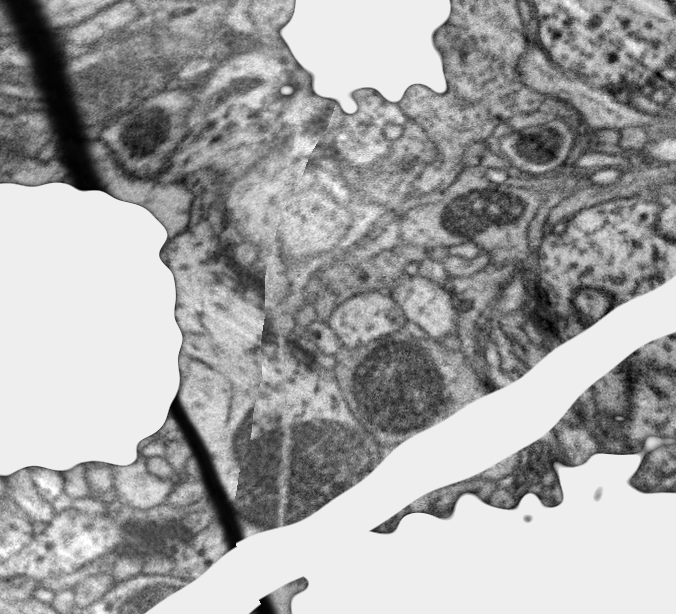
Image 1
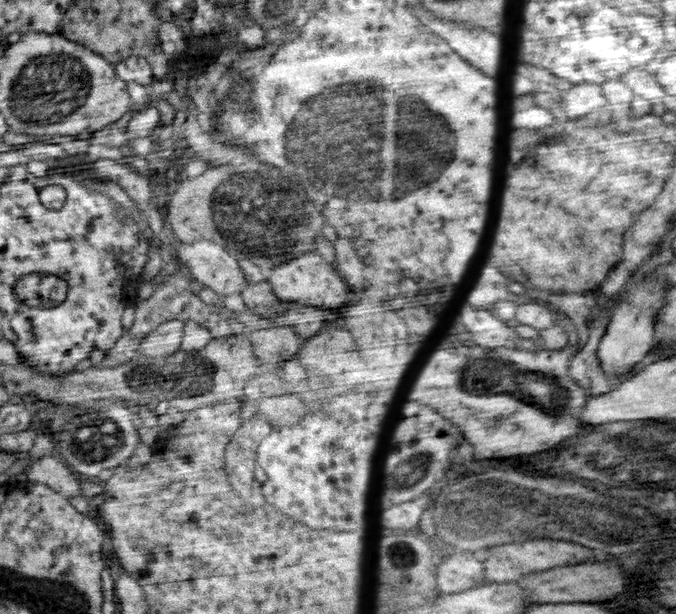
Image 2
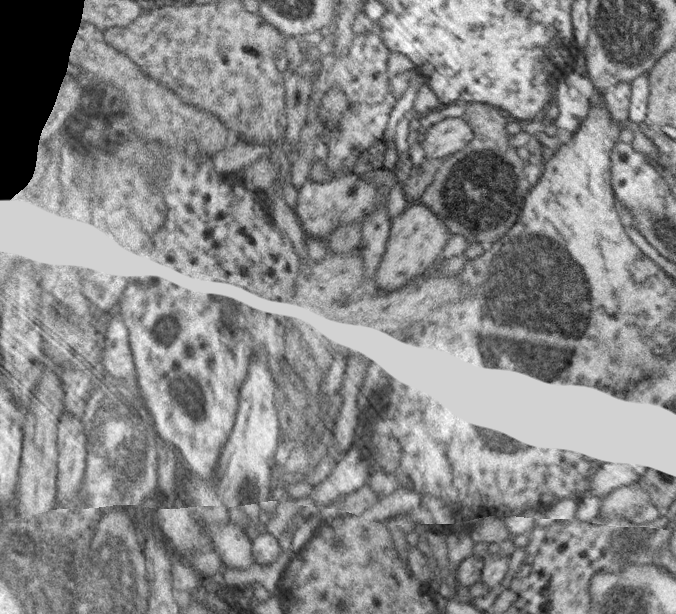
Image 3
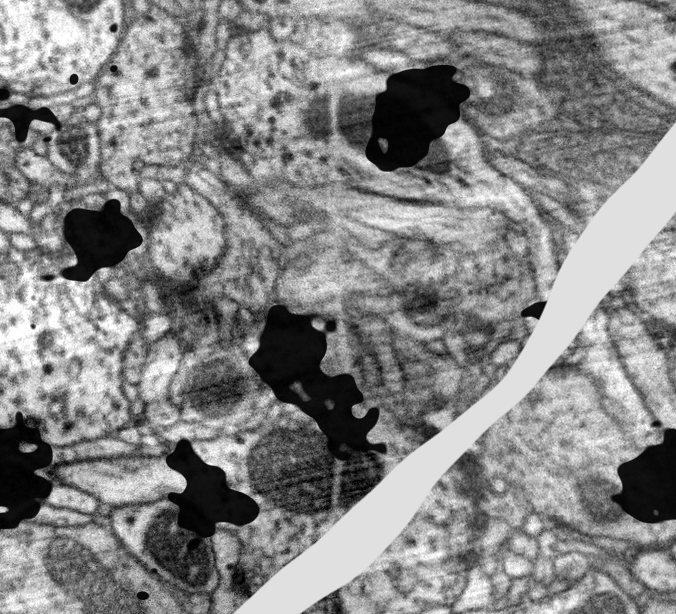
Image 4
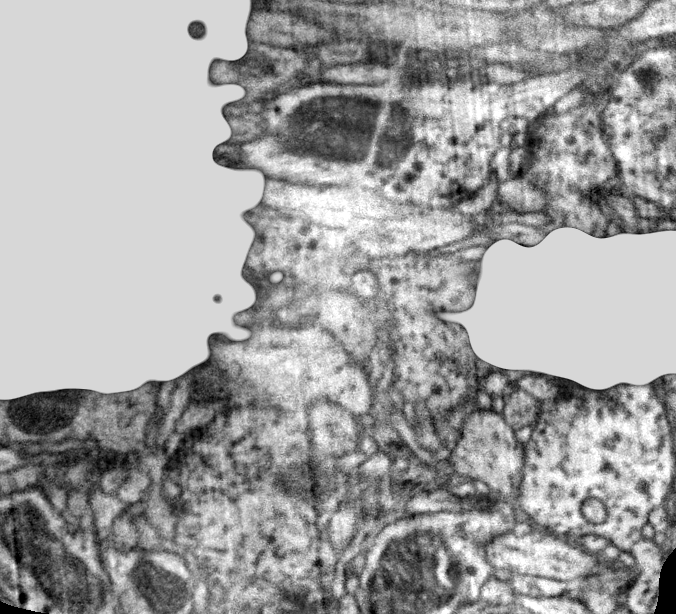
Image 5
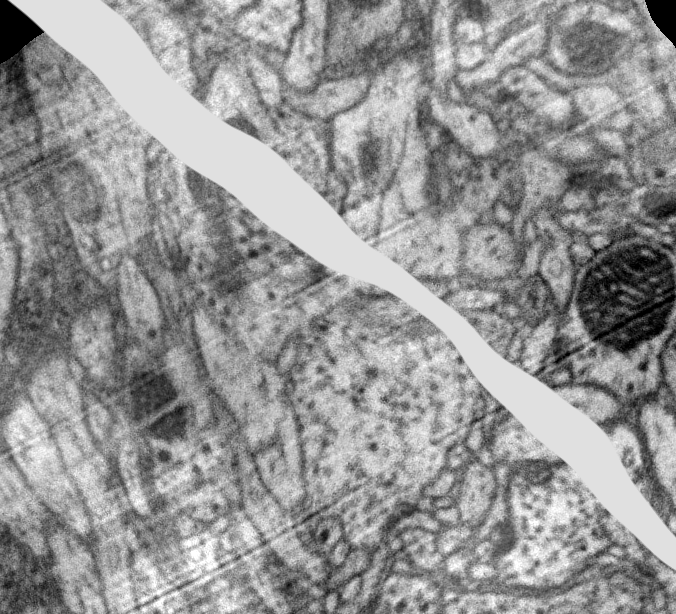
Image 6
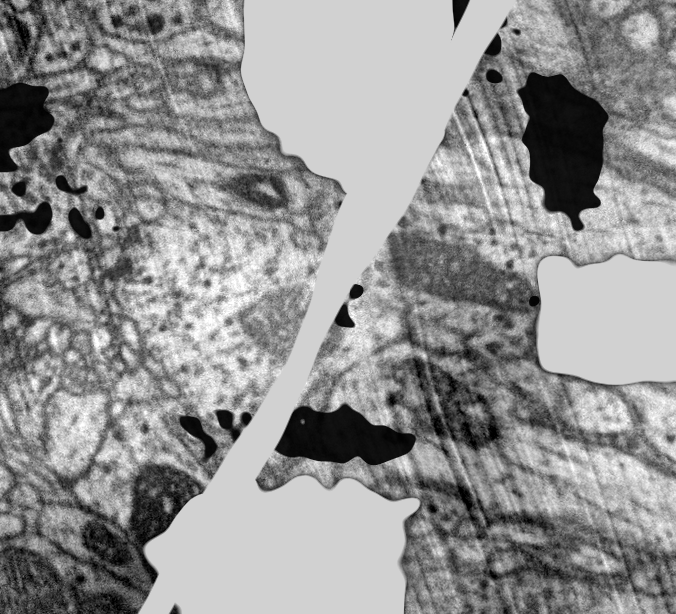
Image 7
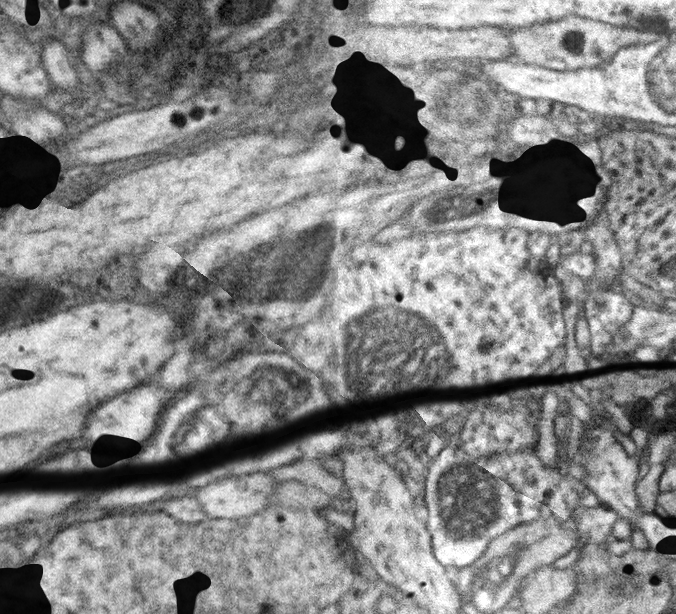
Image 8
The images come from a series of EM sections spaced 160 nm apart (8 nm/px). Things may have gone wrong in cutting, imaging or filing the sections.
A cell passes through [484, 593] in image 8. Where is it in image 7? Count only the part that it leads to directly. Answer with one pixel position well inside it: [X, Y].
[78, 533]

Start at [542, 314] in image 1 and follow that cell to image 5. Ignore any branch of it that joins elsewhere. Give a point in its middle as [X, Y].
[608, 437]

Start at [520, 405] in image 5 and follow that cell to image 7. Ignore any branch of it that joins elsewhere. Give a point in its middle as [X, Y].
[36, 295]

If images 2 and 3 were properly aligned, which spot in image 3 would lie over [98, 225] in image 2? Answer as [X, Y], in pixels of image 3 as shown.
[488, 45]

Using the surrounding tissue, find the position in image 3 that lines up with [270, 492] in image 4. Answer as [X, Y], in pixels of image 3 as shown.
[570, 275]

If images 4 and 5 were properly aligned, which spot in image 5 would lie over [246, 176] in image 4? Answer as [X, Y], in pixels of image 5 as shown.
[436, 221]

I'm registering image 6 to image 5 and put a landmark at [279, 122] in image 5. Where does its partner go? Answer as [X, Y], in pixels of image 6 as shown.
[132, 315]

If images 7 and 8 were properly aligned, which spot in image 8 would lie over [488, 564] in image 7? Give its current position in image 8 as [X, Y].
[187, 514]

